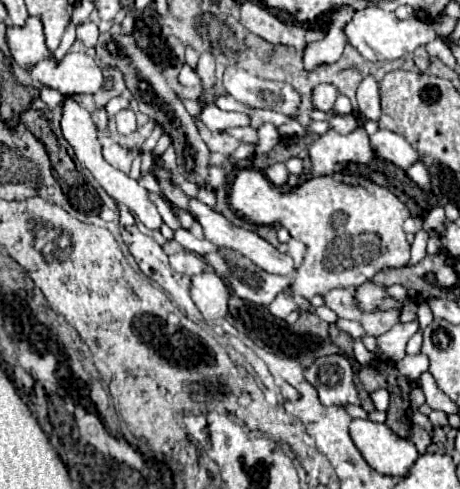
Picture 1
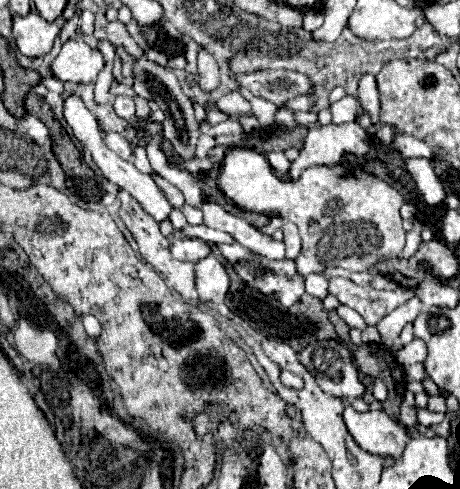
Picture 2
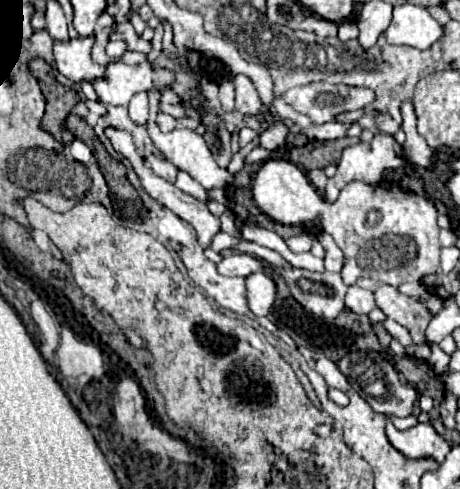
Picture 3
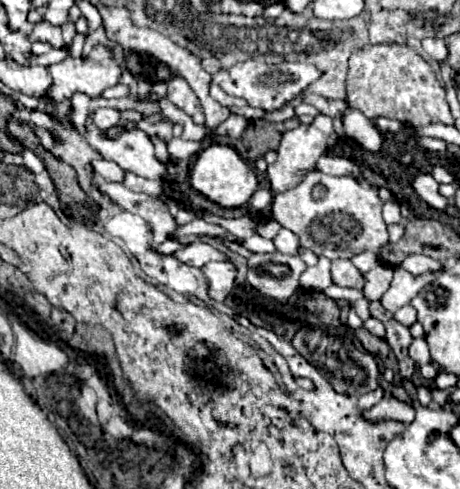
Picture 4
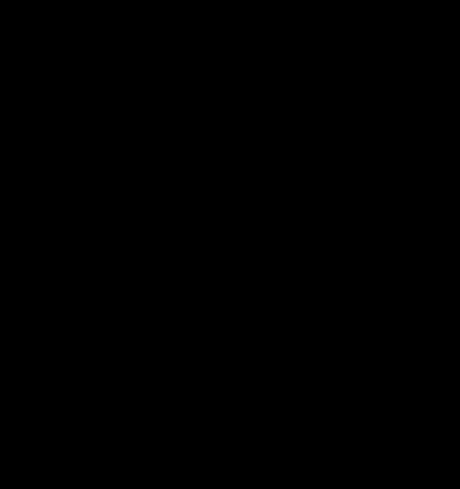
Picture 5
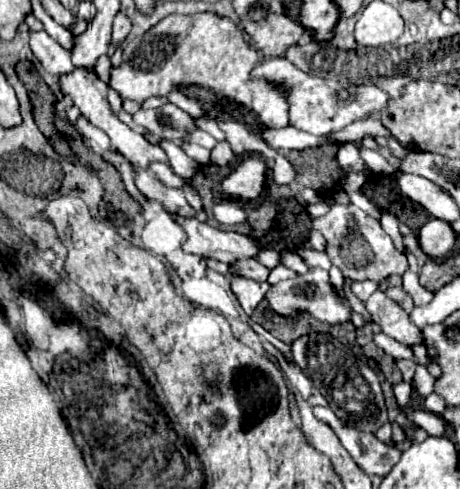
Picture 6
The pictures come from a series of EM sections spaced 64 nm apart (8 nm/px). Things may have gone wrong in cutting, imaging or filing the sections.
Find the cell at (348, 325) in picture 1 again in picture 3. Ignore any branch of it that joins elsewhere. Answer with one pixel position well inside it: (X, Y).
(399, 332)

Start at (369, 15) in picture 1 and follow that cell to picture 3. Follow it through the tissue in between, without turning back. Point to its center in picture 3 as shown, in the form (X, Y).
(412, 27)

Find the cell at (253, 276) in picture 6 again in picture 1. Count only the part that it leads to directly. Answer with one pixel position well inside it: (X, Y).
(187, 263)

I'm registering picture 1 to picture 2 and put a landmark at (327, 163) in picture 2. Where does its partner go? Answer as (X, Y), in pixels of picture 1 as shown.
(330, 177)

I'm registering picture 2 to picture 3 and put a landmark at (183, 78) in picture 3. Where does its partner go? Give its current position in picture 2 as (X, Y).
(147, 63)

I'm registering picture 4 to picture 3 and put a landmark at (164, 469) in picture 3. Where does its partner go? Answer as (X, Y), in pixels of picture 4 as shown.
(129, 462)

